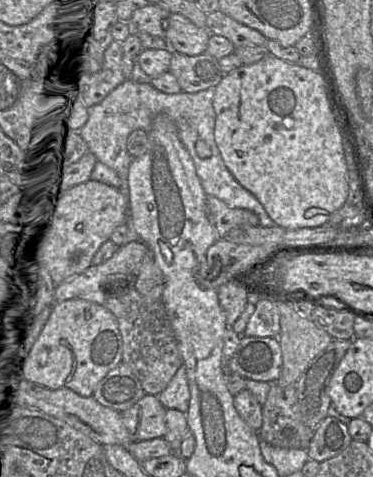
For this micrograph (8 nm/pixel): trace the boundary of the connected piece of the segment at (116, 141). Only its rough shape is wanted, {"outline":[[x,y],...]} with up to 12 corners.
{"outline":[[125,80],[89,114],[88,152],[128,200],[128,136],[167,115],[208,197],[276,224],[227,169],[215,88]]}

